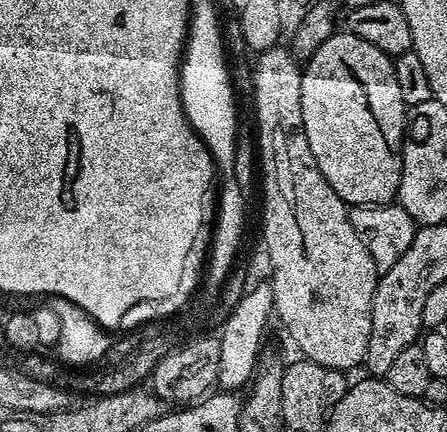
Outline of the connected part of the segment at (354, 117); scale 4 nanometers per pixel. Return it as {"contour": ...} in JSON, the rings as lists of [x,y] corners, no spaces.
{"contour":[[[336,31],[312,57],[306,58],[301,72],[301,119],[309,151],[313,151],[315,166],[325,175],[329,187],[347,204],[390,205],[398,198],[401,183],[401,155],[405,106],[397,88],[395,63],[386,53],[377,51],[373,43],[357,39],[357,35]]]}

